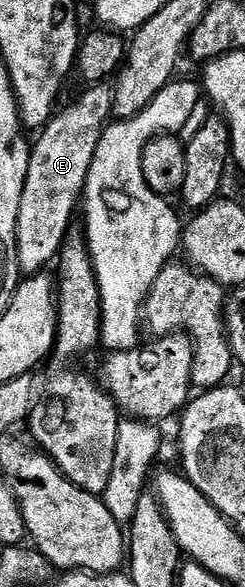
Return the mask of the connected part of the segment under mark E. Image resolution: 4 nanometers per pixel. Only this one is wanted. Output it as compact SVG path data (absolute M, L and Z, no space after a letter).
M108 83L94 84L70 108L62 107L40 129L37 145L32 145L27 178L19 202L17 219L17 261L26 277L44 273L49 263L58 259L65 238L71 231L73 211L83 200L85 183L95 150L113 116L114 89Z

